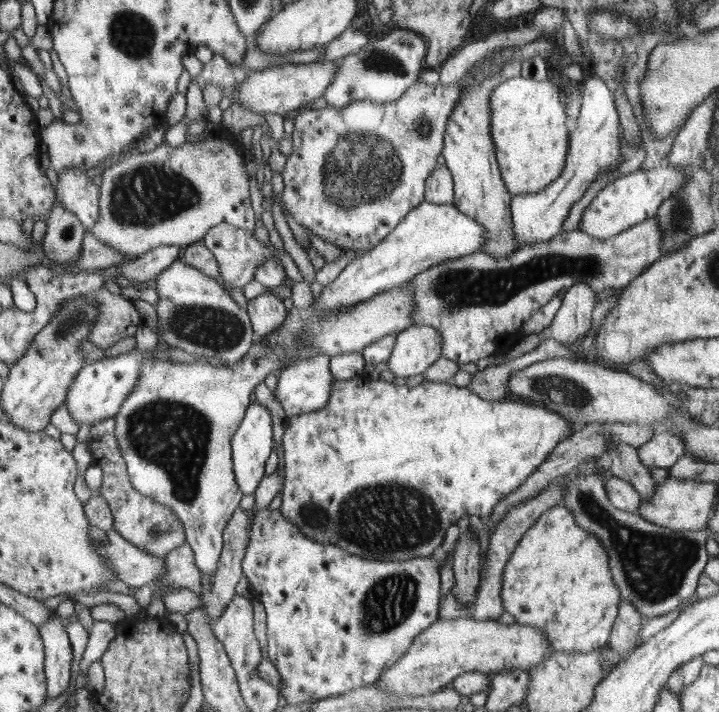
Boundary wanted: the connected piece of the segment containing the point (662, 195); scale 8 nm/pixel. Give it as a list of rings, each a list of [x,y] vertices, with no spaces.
[[[667,163],[653,168],[650,172],[642,169],[630,172],[627,176],[620,177],[608,184],[596,194],[596,197],[582,213],[579,230],[598,240],[606,240],[619,235],[620,232],[634,227],[635,224],[652,219],[659,214],[659,208],[663,206],[664,199],[676,194],[676,191],[680,191],[680,187],[684,187],[686,183],[688,183],[686,170],[669,166]]]

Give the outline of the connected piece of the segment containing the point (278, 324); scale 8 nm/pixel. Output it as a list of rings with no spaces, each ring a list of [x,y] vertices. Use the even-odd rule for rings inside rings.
[[[272,290],[248,301],[247,312],[256,337],[262,338],[278,331],[286,323],[287,316],[282,300],[276,298]]]

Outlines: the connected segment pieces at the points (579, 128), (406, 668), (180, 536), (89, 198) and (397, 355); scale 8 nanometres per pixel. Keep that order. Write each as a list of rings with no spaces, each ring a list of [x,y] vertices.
[[[592,72],[580,83],[582,90],[582,107],[580,115],[576,119],[576,126],[572,129],[571,150],[568,151],[567,166],[564,167],[563,174],[558,179],[553,180],[542,191],[534,194],[518,195],[511,199],[512,231],[518,239],[519,246],[535,245],[536,243],[546,243],[554,239],[562,232],[562,226],[575,202],[578,202],[585,191],[594,181],[594,177],[599,176],[602,167],[612,167],[614,163],[620,163],[620,153],[622,153],[623,140],[621,139],[621,125],[619,104],[615,94],[602,79]]]
[[[468,617],[455,619],[438,619],[432,626],[416,635],[415,642],[408,647],[407,654],[380,675],[379,682],[374,684],[392,692],[394,696],[426,695],[442,690],[465,672],[476,671],[498,674],[510,667],[528,672],[530,667],[552,656],[552,644],[546,632],[540,628],[524,626],[518,622],[510,626],[500,626],[496,620],[483,621]]]
[[[115,418],[100,420],[90,429],[87,439],[88,450],[92,456],[92,465],[95,464],[102,470],[102,485],[98,488],[98,494],[104,497],[109,504],[114,518],[114,530],[120,533],[126,541],[142,549],[148,554],[154,554],[158,558],[165,557],[168,552],[186,543],[187,532],[183,521],[176,516],[176,512],[159,501],[152,500],[150,496],[144,496],[132,485],[130,474],[127,470],[127,462],[120,454],[120,446],[116,440]]]
[[[68,168],[58,173],[55,195],[80,219],[86,232],[99,222],[102,212],[98,212],[98,188],[82,168]]]
[[[412,325],[396,337],[387,360],[387,369],[395,377],[408,378],[422,374],[443,356],[442,334],[430,326]]]

